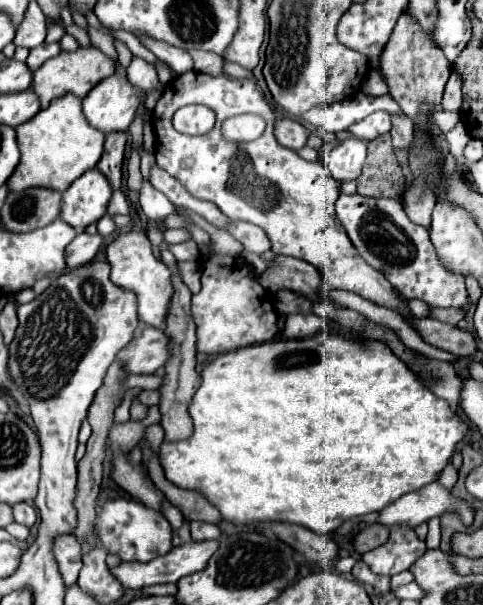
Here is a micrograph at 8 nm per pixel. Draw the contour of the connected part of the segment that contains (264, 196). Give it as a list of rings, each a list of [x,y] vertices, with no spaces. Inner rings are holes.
[[[185,72],[163,88],[157,106],[153,108],[153,132],[157,136],[155,158],[157,164],[177,178],[187,192],[199,200],[217,204],[217,208],[231,220],[245,220],[265,230],[271,248],[277,254],[301,258],[313,264],[333,288],[357,292],[361,298],[385,306],[403,316],[413,326],[413,314],[401,294],[387,282],[387,278],[359,258],[355,246],[347,238],[343,226],[335,218],[335,200],[339,184],[331,178],[327,166],[321,162],[307,162],[295,150],[287,150],[273,136],[275,114],[267,104],[255,80],[239,80],[231,76],[207,76]],[[203,104],[217,114],[215,128],[203,136],[189,136],[173,130],[171,118],[179,106]],[[235,114],[259,114],[265,118],[267,128],[261,138],[253,142],[227,142],[221,136],[221,124]]]

